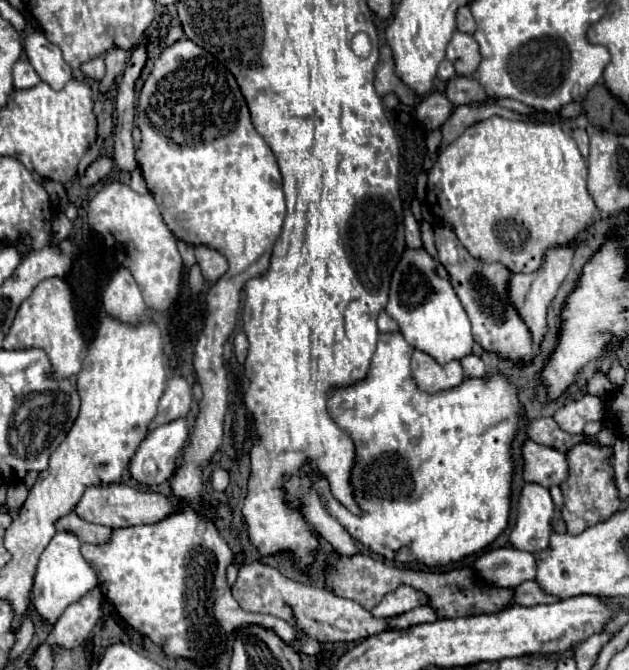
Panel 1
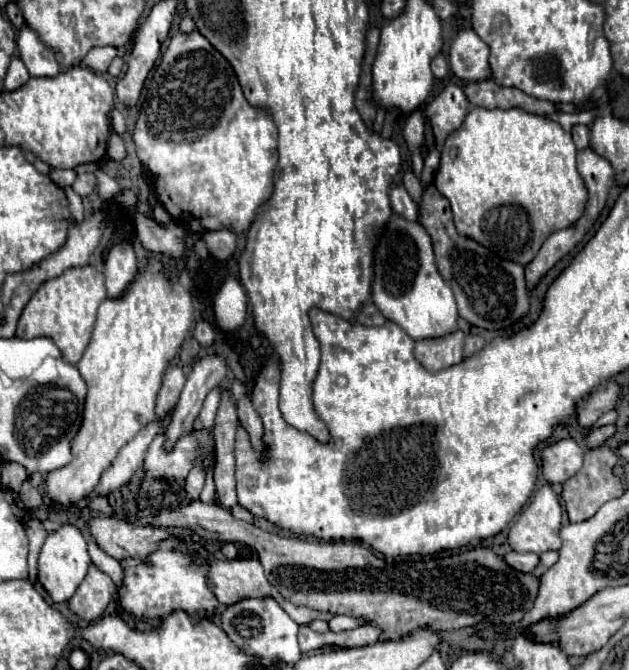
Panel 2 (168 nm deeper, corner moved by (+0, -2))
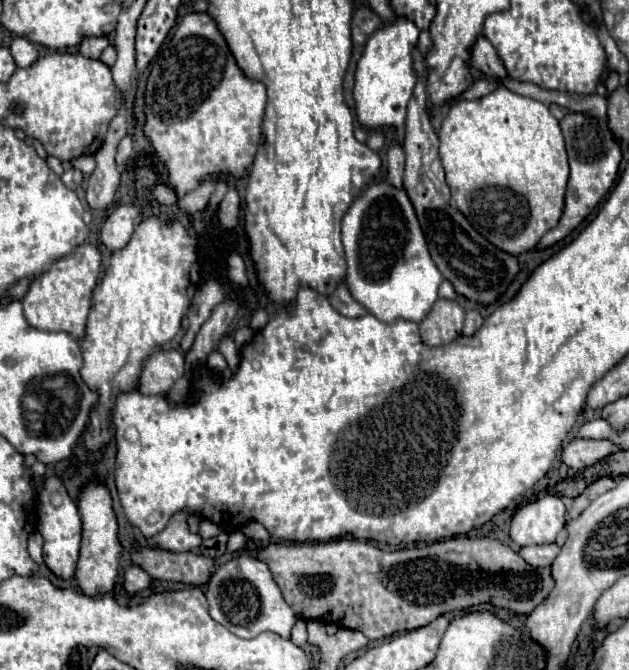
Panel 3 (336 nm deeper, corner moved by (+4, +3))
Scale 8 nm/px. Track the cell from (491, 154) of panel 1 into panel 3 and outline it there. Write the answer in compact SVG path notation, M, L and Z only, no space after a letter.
M498 86L478 100L454 102L440 130L440 160L456 208L488 242L496 244L496 248L518 256L532 250L540 238L558 224L568 182L568 156L558 120L546 104L510 92L504 86Z

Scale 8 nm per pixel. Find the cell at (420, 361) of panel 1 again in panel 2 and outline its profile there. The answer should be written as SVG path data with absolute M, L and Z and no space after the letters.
M456 331L442 339L418 341L414 347L414 357L426 371L438 373L442 369L458 365L464 359L462 357L464 339L466 335L462 331Z

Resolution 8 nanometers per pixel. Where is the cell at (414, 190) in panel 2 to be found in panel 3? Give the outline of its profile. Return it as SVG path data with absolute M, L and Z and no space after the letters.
M396 18L392 24L376 30L368 40L362 58L358 60L356 82L352 90L356 120L366 126L366 130L394 126L396 139L402 145L405 137L406 106L416 84L416 74L412 68L412 48L418 42L418 34L420 30L408 18Z

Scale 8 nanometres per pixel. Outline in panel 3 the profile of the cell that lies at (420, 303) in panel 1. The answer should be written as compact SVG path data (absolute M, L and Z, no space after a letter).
M382 178L368 184L342 218L342 244L346 256L344 284L352 298L378 320L388 324L394 324L398 318L420 322L438 300L442 276L436 264L432 264L422 228L404 188L396 188Z

